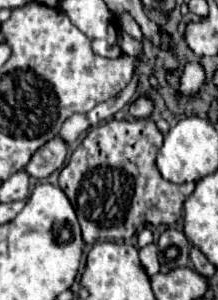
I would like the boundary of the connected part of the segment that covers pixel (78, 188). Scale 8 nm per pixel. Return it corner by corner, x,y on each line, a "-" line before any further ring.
141,118
133,122
111,120
103,126
97,126
77,146
67,166
59,174
59,188
67,194
69,202
77,212
85,243
95,244
103,240
121,242
133,238
141,226
147,226
147,222
151,226
161,226
161,224
171,226
179,222
179,218
183,216
183,202
193,192
193,184
173,184
163,180
163,176
155,166
155,156
161,144
163,144
163,134
159,132
157,124
151,118

